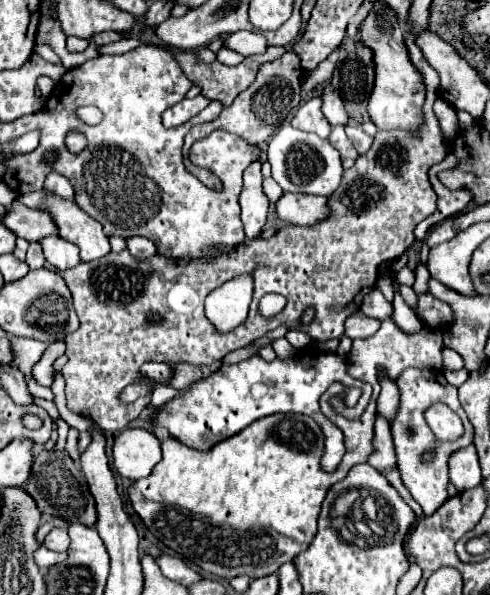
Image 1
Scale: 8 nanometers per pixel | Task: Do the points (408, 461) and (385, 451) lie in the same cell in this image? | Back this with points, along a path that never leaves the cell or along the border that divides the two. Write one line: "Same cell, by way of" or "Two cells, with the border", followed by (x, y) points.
Two cells, with the border (390, 425), (397, 453), (397, 464), (403, 484), (405, 484), (413, 498), (421, 505), (424, 516)

